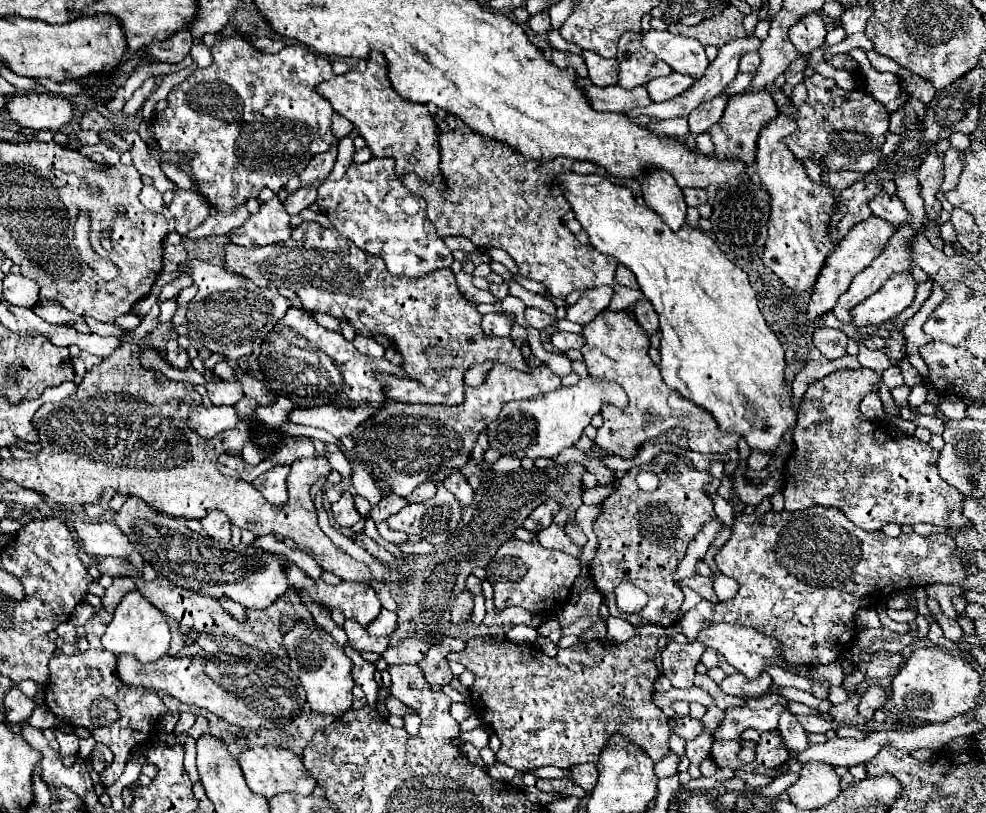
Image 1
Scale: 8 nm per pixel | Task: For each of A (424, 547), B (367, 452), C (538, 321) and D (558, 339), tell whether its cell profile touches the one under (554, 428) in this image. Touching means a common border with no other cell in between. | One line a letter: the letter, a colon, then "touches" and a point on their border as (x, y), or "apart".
A: apart
B: touches (520, 399)
C: apart
D: apart

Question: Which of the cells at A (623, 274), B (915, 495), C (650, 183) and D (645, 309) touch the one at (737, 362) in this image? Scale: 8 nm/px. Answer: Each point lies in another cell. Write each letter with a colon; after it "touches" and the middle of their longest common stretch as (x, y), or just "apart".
A: touches (632, 272)
B: touches (797, 418)
C: touches (663, 219)
D: touches (655, 311)

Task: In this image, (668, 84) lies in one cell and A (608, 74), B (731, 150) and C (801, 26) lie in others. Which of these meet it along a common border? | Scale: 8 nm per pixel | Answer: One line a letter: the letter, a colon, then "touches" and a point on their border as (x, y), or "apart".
A: apart
B: apart
C: apart

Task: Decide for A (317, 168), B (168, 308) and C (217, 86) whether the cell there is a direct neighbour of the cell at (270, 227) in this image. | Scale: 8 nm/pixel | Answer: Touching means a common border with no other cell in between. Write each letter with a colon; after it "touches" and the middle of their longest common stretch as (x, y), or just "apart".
A: apart
B: apart
C: touches (268, 188)

